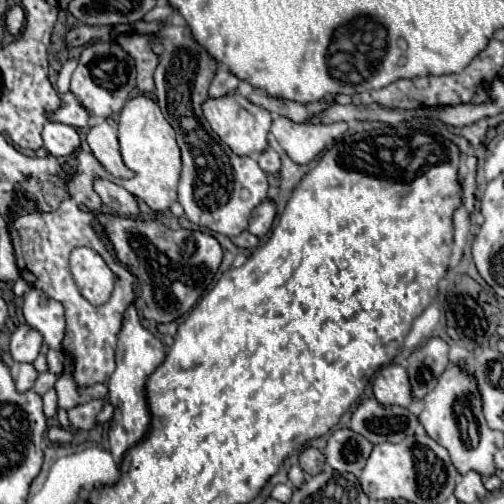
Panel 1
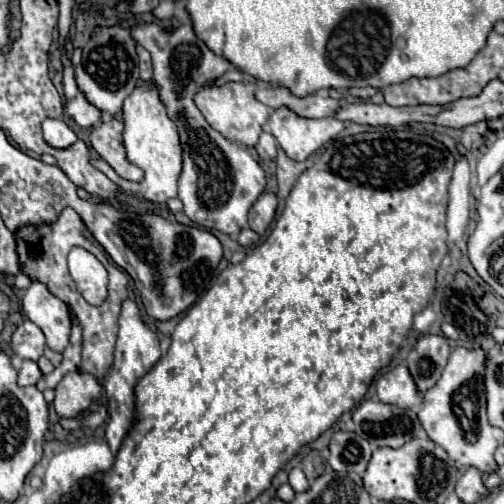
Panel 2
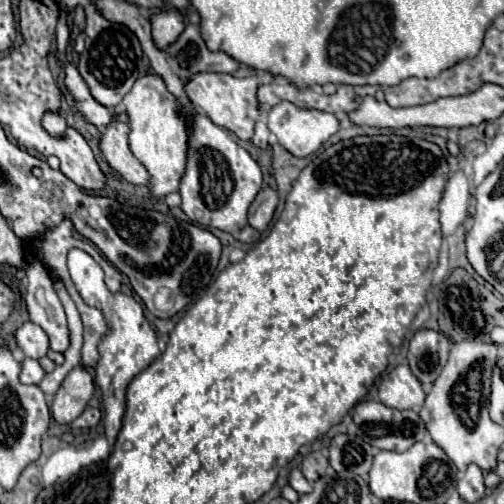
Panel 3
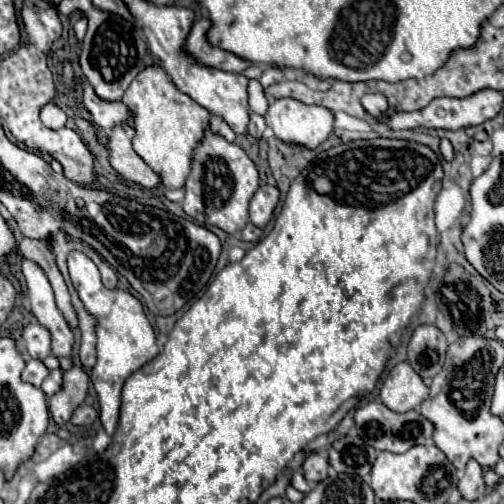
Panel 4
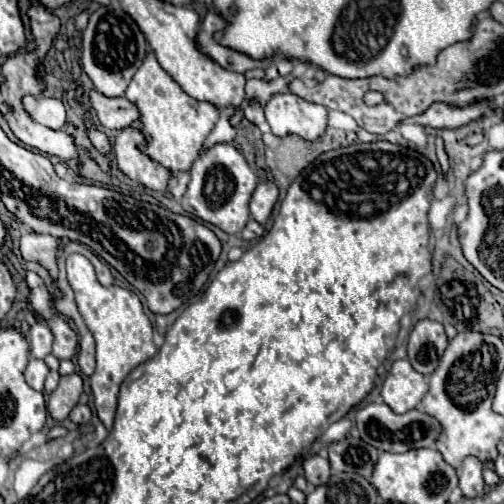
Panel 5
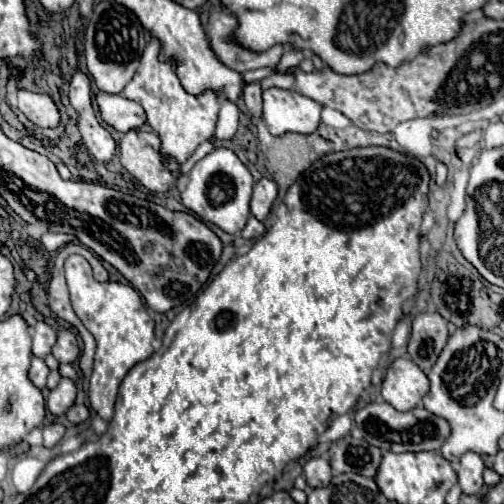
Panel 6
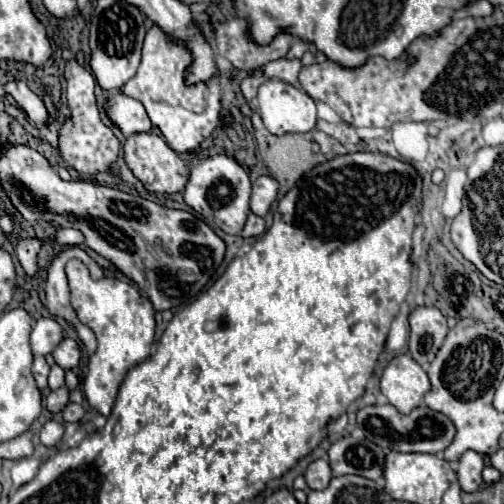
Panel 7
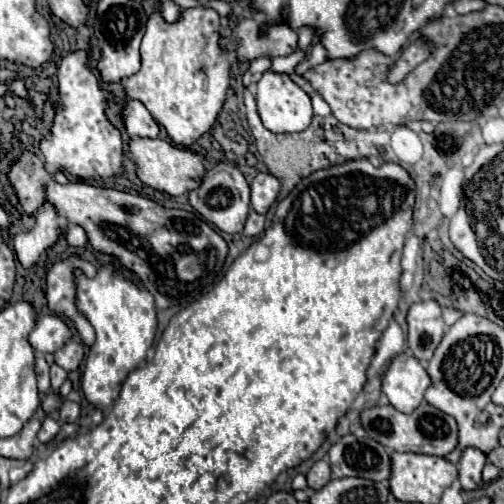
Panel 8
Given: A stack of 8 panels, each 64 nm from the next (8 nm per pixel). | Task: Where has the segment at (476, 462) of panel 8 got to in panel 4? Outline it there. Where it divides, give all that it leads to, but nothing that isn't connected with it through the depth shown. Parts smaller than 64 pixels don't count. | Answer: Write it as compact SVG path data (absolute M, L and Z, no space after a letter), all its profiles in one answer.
M476 460L468 462L466 472L464 472L462 480L458 482L458 490L460 490L462 498L466 498L466 500L478 500L480 496L484 496L486 486L484 486L484 478L482 478L482 468Z

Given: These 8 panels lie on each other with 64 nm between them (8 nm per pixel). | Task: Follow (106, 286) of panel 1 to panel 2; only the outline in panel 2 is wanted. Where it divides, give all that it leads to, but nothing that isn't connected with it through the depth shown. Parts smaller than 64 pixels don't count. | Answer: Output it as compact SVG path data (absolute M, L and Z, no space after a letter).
M72 248L68 254L68 268L84 300L100 306L108 296L108 272L102 262L84 248Z

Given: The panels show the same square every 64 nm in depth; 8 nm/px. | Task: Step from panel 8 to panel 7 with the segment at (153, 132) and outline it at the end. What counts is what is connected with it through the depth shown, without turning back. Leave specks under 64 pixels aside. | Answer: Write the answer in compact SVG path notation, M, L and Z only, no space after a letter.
M112 92L106 96L104 106L108 118L122 130L124 136L130 136L132 132L150 132L150 118L138 100L132 100L122 92Z

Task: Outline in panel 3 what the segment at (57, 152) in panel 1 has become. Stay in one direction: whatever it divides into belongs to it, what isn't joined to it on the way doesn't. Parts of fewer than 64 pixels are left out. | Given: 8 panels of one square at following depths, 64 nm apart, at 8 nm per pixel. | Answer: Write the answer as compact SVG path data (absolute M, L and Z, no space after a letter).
M46 112L44 118L42 118L42 126L44 130L54 136L54 138L64 138L66 136L66 120L60 116L60 114L54 114L54 112Z

